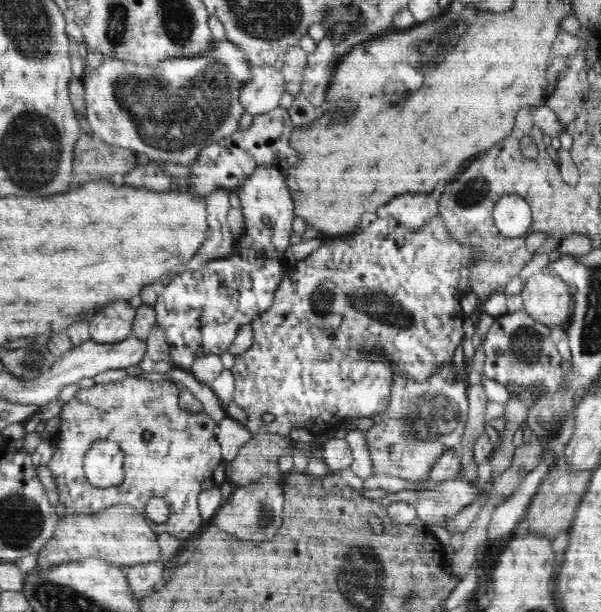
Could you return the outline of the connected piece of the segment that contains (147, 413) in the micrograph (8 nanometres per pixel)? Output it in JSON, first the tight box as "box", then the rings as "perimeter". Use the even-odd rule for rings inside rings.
{"box":[47,376,227,541],"perimeter":[[[129,376],[127,378],[122,379],[118,382],[110,382],[108,384],[94,384],[92,387],[88,389],[80,388],[74,397],[66,402],[61,411],[59,412],[60,417],[60,428],[53,436],[55,438],[55,450],[54,456],[50,463],[48,463],[47,467],[52,472],[54,479],[56,480],[56,484],[58,485],[58,497],[60,504],[64,505],[67,513],[72,514],[96,514],[102,512],[104,509],[113,506],[131,506],[134,508],[139,515],[142,515],[146,522],[150,525],[154,532],[158,533],[170,533],[174,537],[177,537],[181,541],[185,541],[187,539],[195,538],[195,533],[200,533],[200,529],[202,529],[202,525],[204,525],[204,518],[200,516],[200,508],[198,508],[198,495],[202,493],[202,491],[206,491],[206,489],[219,489],[220,485],[224,485],[227,480],[226,469],[227,462],[222,457],[222,449],[220,443],[217,439],[217,428],[219,424],[216,423],[216,420],[212,419],[206,412],[198,412],[194,413],[180,407],[178,403],[178,399],[180,399],[180,390],[178,390],[178,386],[176,386],[175,382],[168,382],[167,380],[161,382],[151,382],[145,380],[144,378],[137,378],[136,376]],[[144,431],[148,431],[152,436],[152,439],[147,443],[143,440]],[[100,440],[112,440],[118,443],[118,448],[124,452],[124,483],[122,485],[118,485],[118,487],[106,487],[106,489],[101,489],[100,487],[92,486],[92,483],[87,479],[87,476],[84,472],[84,459],[86,453],[94,446],[95,443],[98,443]],[[150,497],[162,497],[166,504],[168,504],[168,508],[170,509],[170,515],[168,520],[165,523],[154,523],[152,519],[147,517],[146,513],[146,504]]]}

